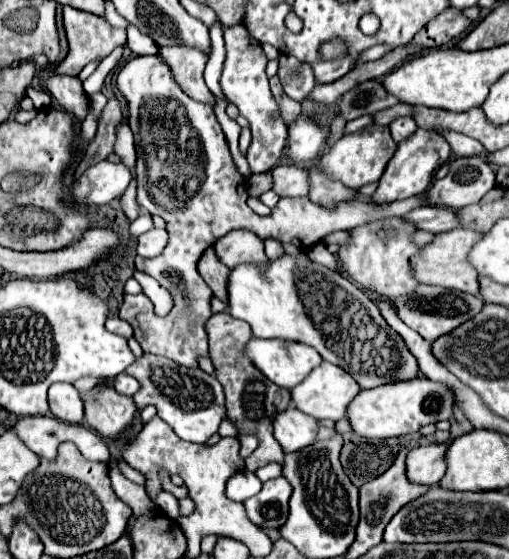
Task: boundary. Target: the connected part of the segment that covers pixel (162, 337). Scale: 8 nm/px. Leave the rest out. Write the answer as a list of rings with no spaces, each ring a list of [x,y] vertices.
[[[135,57],[131,59],[117,77],[117,89],[121,91],[121,95],[127,101],[127,109],[129,109],[129,127],[135,133],[135,149],[137,149],[137,203],[149,211],[151,215],[159,215],[165,219],[167,223],[167,233],[169,233],[169,241],[167,247],[163,249],[163,253],[159,257],[153,259],[143,259],[143,257],[135,257],[135,269],[143,271],[151,277],[155,277],[165,289],[171,291],[173,295],[173,309],[167,317],[157,317],[153,311],[153,303],[149,299],[135,299],[135,295],[125,295],[119,317],[125,319],[133,331],[135,331],[135,339],[139,341],[139,345],[143,347],[145,353],[155,353],[155,355],[163,355],[167,359],[173,359],[179,365],[185,367],[197,367],[197,357],[207,355],[207,333],[205,333],[205,323],[211,317],[211,305],[199,305],[199,271],[197,271],[197,261],[199,257],[205,253],[205,249],[209,249],[219,237],[223,237],[225,233],[233,231],[233,229],[247,229],[251,233],[255,233],[259,239],[275,239],[279,243],[293,243],[299,247],[313,247],[315,243],[319,243],[323,237],[327,237],[333,231],[339,229],[355,229],[359,225],[367,225],[371,221],[377,219],[387,219],[387,217],[401,217],[405,213],[409,213],[415,207],[421,207],[425,201],[421,197],[411,197],[411,199],[403,199],[403,201],[393,201],[391,205],[375,205],[373,201],[349,201],[349,203],[339,203],[337,209],[325,209],[313,201],[309,201],[307,197],[283,197],[279,199],[279,203],[275,205],[273,213],[267,217],[257,215],[249,205],[247,199],[247,182],[243,179],[243,175],[237,171],[233,157],[229,153],[229,145],[225,141],[225,135],[221,131],[221,125],[217,123],[217,117],[211,109],[211,105],[199,103],[189,99],[179,85],[173,81],[171,77],[171,69],[169,65],[157,57]]]

